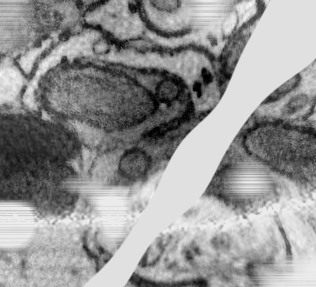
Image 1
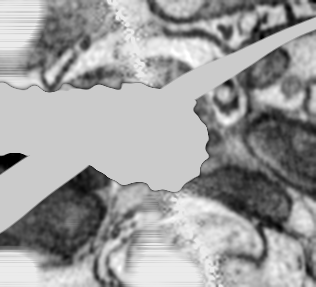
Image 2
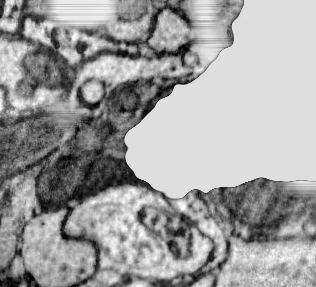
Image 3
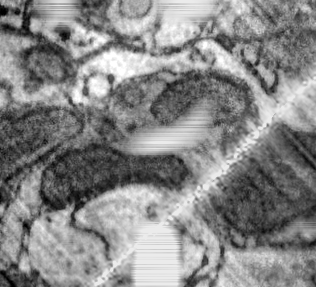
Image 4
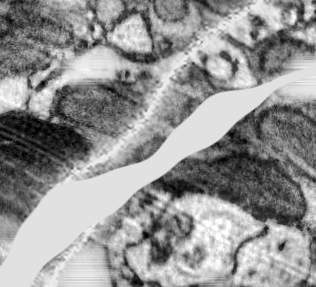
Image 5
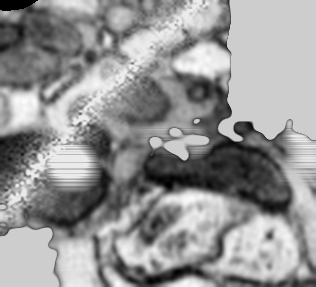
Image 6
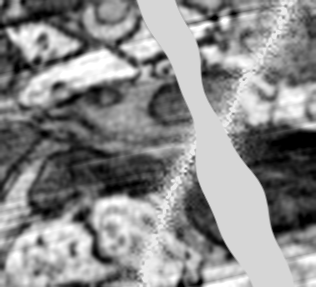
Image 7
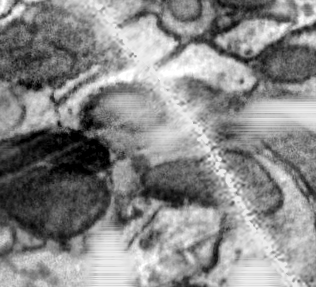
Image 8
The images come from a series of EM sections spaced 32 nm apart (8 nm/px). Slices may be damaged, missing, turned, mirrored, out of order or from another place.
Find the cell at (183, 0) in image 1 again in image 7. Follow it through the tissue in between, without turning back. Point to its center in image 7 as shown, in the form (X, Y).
(116, 31)

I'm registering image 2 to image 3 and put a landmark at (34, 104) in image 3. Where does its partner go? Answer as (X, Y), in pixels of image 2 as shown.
(282, 103)

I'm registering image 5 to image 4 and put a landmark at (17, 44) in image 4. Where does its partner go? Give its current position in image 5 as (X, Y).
(309, 37)

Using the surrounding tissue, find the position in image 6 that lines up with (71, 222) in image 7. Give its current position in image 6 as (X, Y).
(244, 219)

